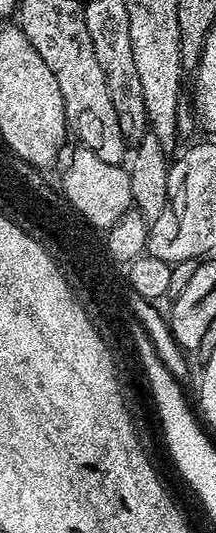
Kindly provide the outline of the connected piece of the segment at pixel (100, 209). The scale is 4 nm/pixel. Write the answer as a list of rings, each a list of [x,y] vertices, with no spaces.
[[[82,146],[76,149],[63,172],[61,192],[67,203],[74,207],[91,227],[96,230],[111,228],[133,208],[129,186],[130,171],[123,164],[101,162],[101,158],[93,154],[93,150]]]

